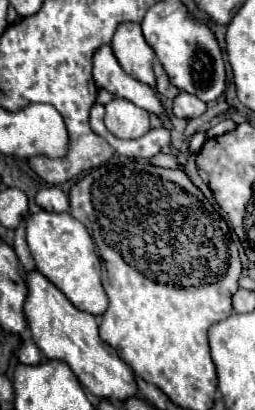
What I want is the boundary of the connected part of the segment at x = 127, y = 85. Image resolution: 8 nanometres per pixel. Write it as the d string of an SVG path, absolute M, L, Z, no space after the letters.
M103 45L95 51L95 55L93 55L93 79L95 79L99 89L105 89L105 91L113 93L115 97L133 101L137 107L145 109L147 113L153 113L167 131L173 129L169 115L165 113L165 107L159 101L159 97L155 95L155 91L149 85L139 83L137 79L129 77L121 69L121 65L117 63L117 59L111 51L111 45Z

